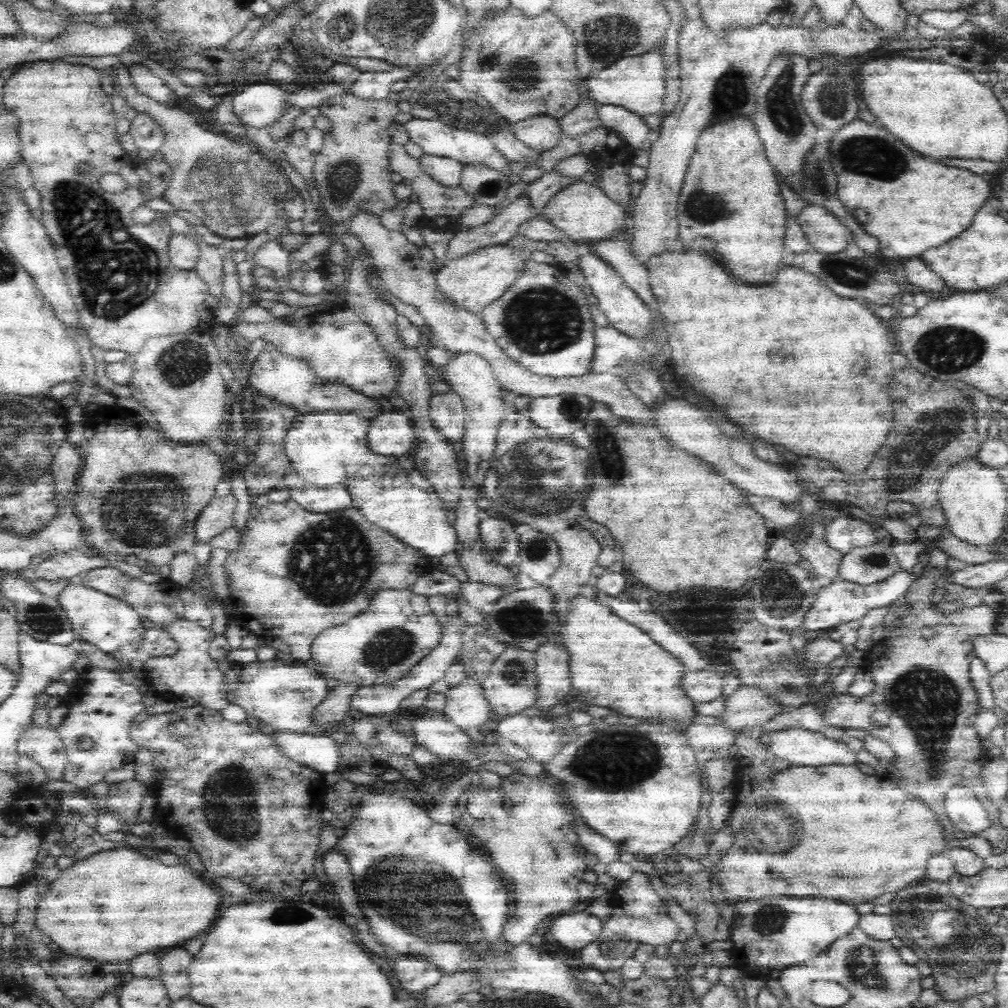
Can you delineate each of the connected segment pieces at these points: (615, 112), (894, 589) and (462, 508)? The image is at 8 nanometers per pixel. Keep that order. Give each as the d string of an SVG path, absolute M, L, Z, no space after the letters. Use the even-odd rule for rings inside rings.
M596 105L594 111L596 119L602 123L602 128L615 131L622 137L630 137L630 142L625 142L628 152L634 154L635 151L641 150L644 142L647 142L648 128L636 114L611 105Z
M900 569L884 580L878 580L878 582L864 586L837 578L822 588L818 594L817 600L807 614L807 622L803 630L831 631L845 628L846 624L851 621L859 624L870 610L889 607L893 603L902 602L912 584L918 582L922 576L924 576L922 572L914 572L913 569Z
M332 411L298 413L291 422L283 440L283 445L289 458L292 471L300 473L309 485L331 485L332 483L348 483L354 505L360 507L362 514L371 523L397 536L402 542L426 553L429 557L440 557L452 552L457 540L475 541L479 538L479 526L484 517L478 507L475 496L466 489L460 492L455 500L456 520L452 522L446 517L444 501L435 491L433 484L424 478L415 467L412 457L402 455L399 459L386 456L376 456L367 447L366 433L370 422L353 414Z

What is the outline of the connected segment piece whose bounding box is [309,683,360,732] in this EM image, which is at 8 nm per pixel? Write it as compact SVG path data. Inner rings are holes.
M338 683L329 691L328 696L310 713L309 724L317 732L331 723L346 722L351 715L349 700L351 694L360 686Z

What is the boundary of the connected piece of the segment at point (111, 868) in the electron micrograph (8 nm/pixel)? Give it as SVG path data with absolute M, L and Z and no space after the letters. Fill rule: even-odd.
M130 846L101 850L60 869L58 878L40 890L33 914L35 928L44 936L43 942L54 942L67 956L95 961L108 969L119 963L130 963L150 948L178 946L206 930L218 912L216 894L190 874L190 870L185 863L164 865L160 860L142 858L139 851Z

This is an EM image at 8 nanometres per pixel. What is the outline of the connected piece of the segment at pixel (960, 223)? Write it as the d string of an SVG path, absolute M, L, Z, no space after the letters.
M852 120L832 133L827 141L828 157L832 173L836 177L836 194L846 212L853 216L862 227L879 240L879 255L888 258L921 257L924 250L936 248L952 237L958 236L971 223L974 213L992 195L990 184L967 168L950 166L922 158L914 154L900 140L890 136L877 123Z

